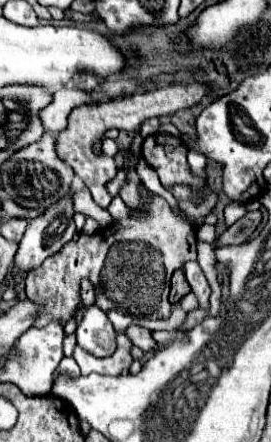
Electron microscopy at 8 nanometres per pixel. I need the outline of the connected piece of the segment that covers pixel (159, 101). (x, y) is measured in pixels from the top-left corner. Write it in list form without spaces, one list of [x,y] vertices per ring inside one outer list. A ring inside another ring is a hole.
[[[193,82],[189,86],[167,86],[167,88],[159,88],[153,92],[145,92],[145,94],[135,94],[135,96],[127,96],[127,98],[117,98],[117,100],[109,100],[97,106],[89,106],[83,104],[79,108],[75,108],[69,116],[69,126],[57,134],[57,154],[75,170],[75,174],[79,178],[83,178],[85,186],[89,188],[93,200],[101,206],[107,208],[109,202],[113,200],[113,196],[107,190],[107,182],[111,182],[117,176],[119,166],[115,164],[115,158],[109,158],[105,154],[97,156],[93,154],[93,142],[99,140],[103,136],[105,130],[118,129],[128,132],[135,131],[149,118],[161,118],[167,114],[175,114],[183,108],[191,108],[195,104],[199,104],[203,100],[207,92],[205,84]]]

